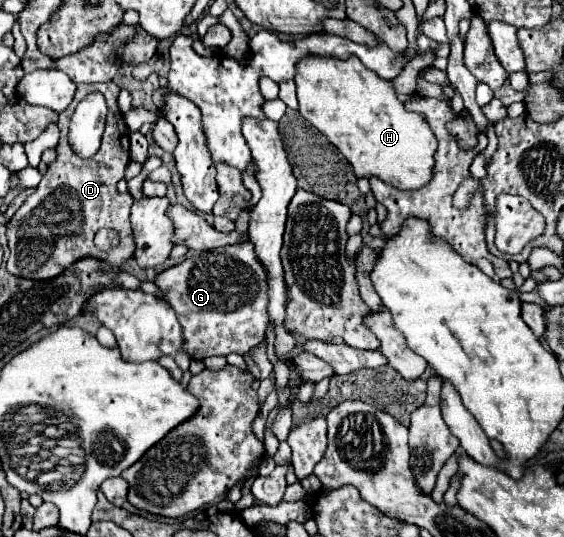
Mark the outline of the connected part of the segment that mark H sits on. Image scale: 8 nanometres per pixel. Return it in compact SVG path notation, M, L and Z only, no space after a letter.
M307 56L297 64L297 98L299 98L299 114L313 124L327 140L347 158L353 166L357 178L381 178L383 182L399 188L399 190L419 190L431 180L435 168L435 150L437 140L427 126L427 120L415 112L407 112L405 106L397 100L395 88L389 80L379 78L375 72L365 68L359 58L335 60L321 56Z

